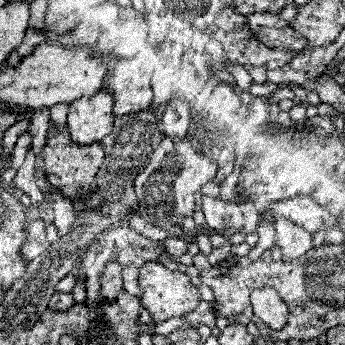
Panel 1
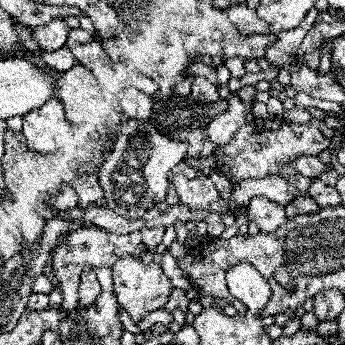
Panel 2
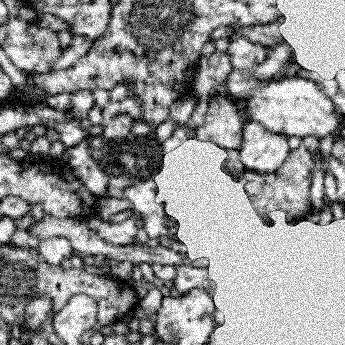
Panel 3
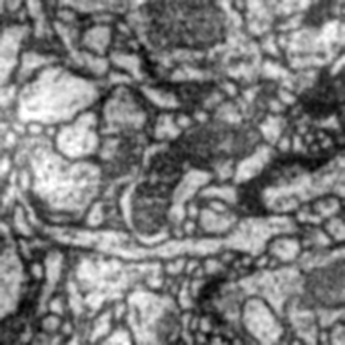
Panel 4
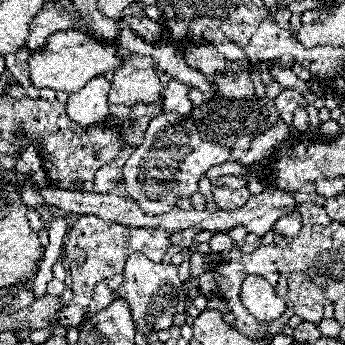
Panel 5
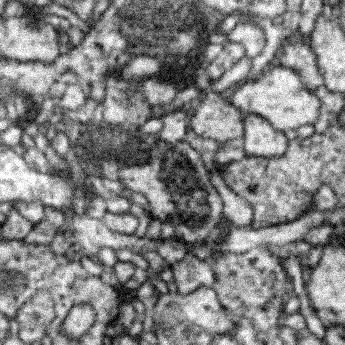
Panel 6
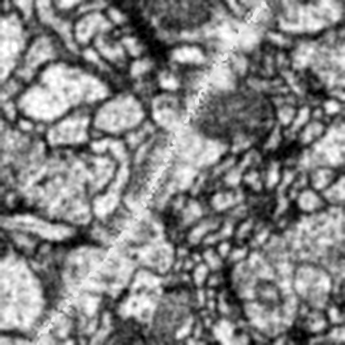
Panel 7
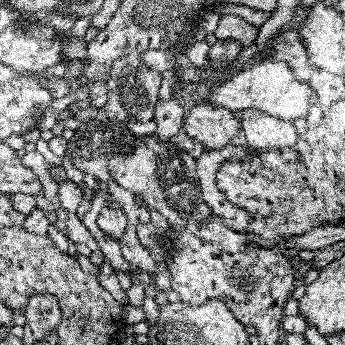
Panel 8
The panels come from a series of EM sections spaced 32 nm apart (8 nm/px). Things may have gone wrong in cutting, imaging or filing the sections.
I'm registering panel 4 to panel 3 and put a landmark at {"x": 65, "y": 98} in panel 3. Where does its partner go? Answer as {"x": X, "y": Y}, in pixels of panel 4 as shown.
{"x": 279, "y": 95}

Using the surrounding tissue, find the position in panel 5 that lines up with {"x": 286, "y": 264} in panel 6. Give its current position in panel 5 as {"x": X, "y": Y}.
{"x": 63, "y": 231}

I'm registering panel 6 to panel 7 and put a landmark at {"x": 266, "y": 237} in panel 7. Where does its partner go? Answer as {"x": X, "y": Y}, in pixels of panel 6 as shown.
{"x": 83, "y": 264}

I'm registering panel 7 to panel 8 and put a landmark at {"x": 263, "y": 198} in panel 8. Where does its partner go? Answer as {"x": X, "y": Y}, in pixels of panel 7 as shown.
{"x": 82, "y": 187}

